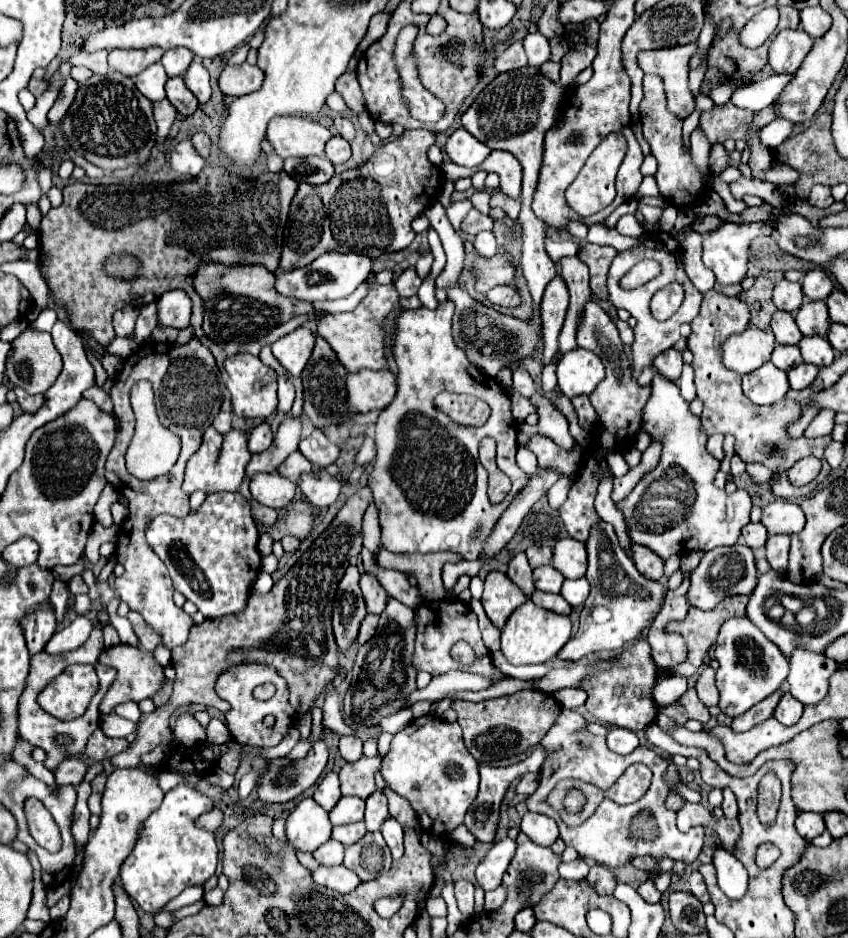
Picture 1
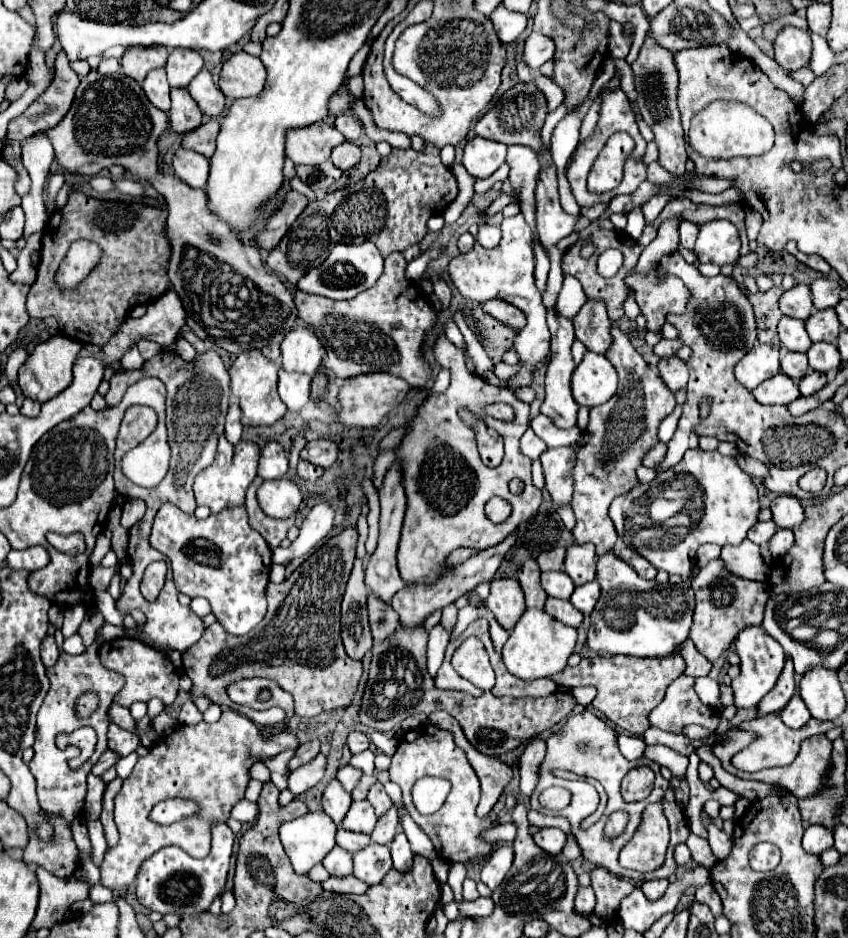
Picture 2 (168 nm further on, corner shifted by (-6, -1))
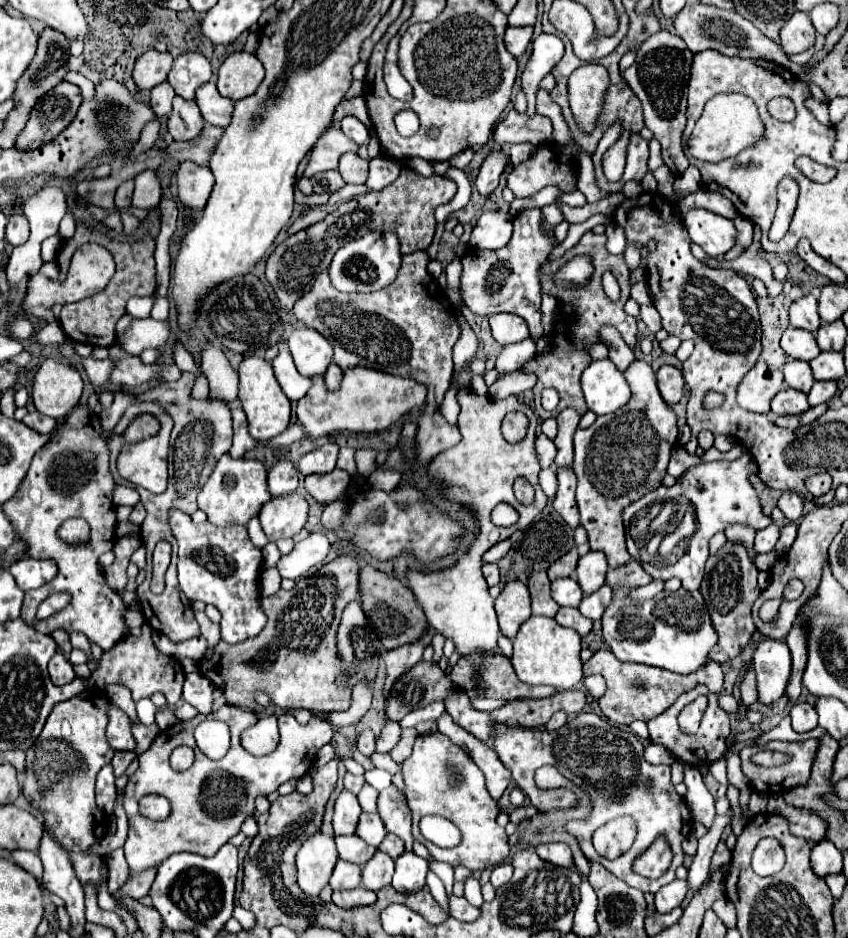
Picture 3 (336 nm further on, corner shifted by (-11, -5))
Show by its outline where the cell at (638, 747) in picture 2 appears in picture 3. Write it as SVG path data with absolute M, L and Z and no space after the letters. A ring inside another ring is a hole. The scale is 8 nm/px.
M647 743L645 745L645 757L649 759L649 763L663 763L663 765L671 765L673 763L671 751L665 749L663 745L655 745L655 743Z

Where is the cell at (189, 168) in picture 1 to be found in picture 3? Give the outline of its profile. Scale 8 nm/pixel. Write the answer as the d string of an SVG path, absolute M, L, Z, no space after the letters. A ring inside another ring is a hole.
M183 161L177 171L177 185L183 205L193 211L201 211L211 195L215 179L209 167L199 167L195 163Z

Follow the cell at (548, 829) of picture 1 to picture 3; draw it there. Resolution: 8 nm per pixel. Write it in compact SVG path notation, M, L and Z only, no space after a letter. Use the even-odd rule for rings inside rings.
M543 843L535 847L537 855L543 857L545 861L559 865L559 867L571 867L573 859L571 859L571 849L565 843Z

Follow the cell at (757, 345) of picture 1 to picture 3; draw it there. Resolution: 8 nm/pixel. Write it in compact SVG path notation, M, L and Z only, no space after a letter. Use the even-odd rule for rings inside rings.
M759 359L757 365L741 379L737 401L747 411L769 413L771 411L769 403L781 387L783 387L783 373L767 365L763 359Z

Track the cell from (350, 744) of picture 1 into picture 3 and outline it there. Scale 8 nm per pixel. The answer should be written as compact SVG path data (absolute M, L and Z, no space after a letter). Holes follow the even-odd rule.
M365 729L365 731L357 737L357 749L359 749L363 755L375 753L375 735L373 735L371 729Z

